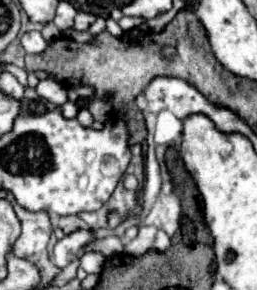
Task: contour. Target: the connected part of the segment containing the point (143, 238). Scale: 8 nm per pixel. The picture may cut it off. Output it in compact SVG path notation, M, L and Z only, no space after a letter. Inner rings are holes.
M140 227L138 237L124 245L124 253L132 255L132 257L140 257L140 255L148 253L152 249L152 245L154 245L156 233L158 233L156 227Z

